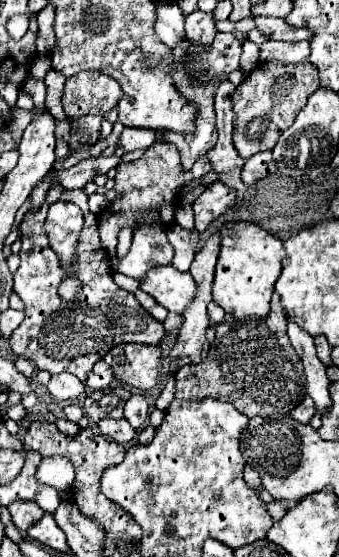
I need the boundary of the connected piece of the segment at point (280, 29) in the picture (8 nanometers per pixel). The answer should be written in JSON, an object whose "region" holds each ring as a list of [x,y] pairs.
{"region":[[[256,16],[256,28],[270,40],[310,40],[310,32],[304,28],[294,28],[288,26],[282,18],[266,18],[266,16]]]}

